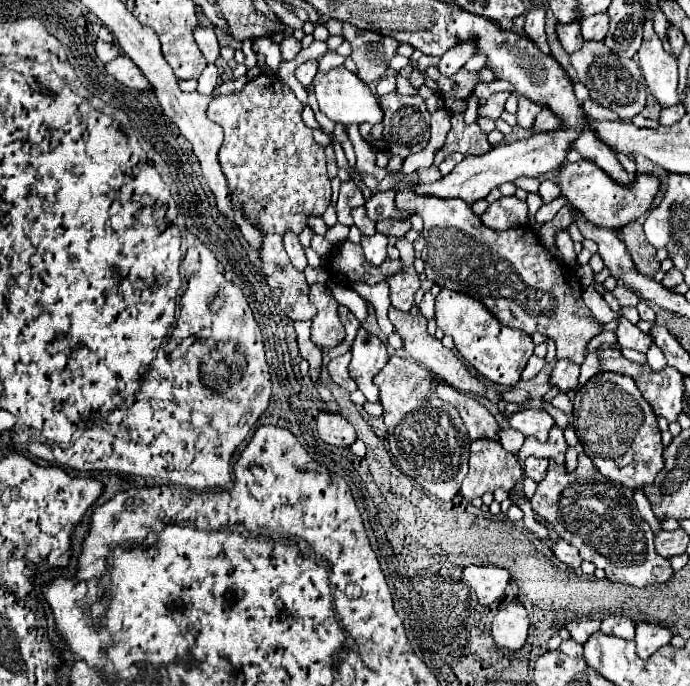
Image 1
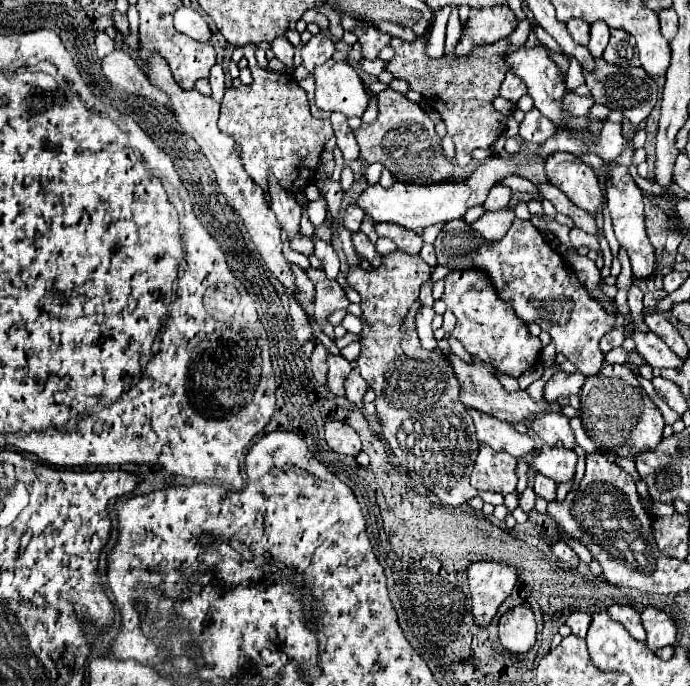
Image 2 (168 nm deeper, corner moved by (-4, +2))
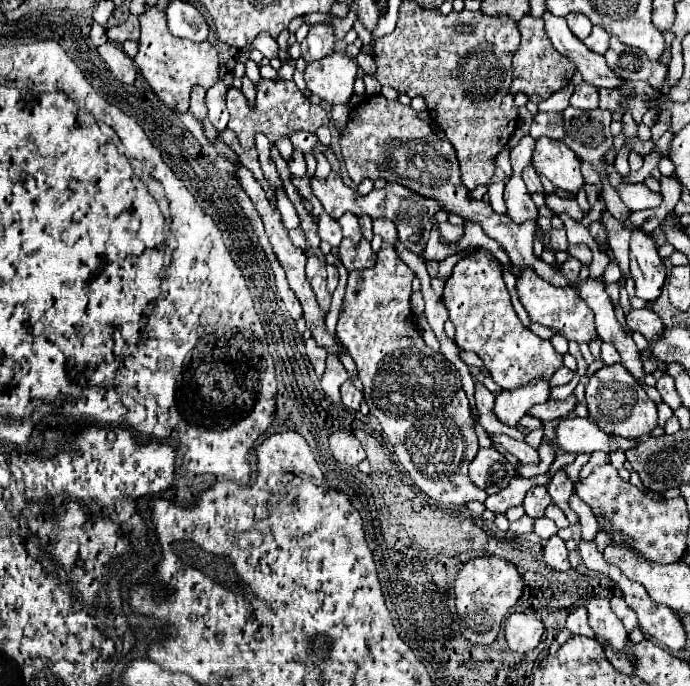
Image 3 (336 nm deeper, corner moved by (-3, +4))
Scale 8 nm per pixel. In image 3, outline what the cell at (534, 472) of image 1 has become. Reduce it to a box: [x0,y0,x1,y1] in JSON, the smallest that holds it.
[522,486,550,518]

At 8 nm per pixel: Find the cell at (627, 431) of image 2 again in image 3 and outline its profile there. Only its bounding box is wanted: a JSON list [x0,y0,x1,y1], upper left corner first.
[586,364,658,438]

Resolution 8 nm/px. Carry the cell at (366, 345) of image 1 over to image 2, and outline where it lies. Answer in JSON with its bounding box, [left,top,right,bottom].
[345,368,369,404]

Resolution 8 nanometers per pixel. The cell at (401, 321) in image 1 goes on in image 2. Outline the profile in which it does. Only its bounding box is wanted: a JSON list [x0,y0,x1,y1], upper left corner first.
[439,350,549,424]

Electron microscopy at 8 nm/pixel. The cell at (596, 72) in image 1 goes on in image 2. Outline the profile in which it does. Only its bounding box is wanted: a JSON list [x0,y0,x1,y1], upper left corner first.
[583,58,657,126]

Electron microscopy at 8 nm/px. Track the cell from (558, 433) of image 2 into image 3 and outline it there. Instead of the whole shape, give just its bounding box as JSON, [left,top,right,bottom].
[554,418,618,452]

